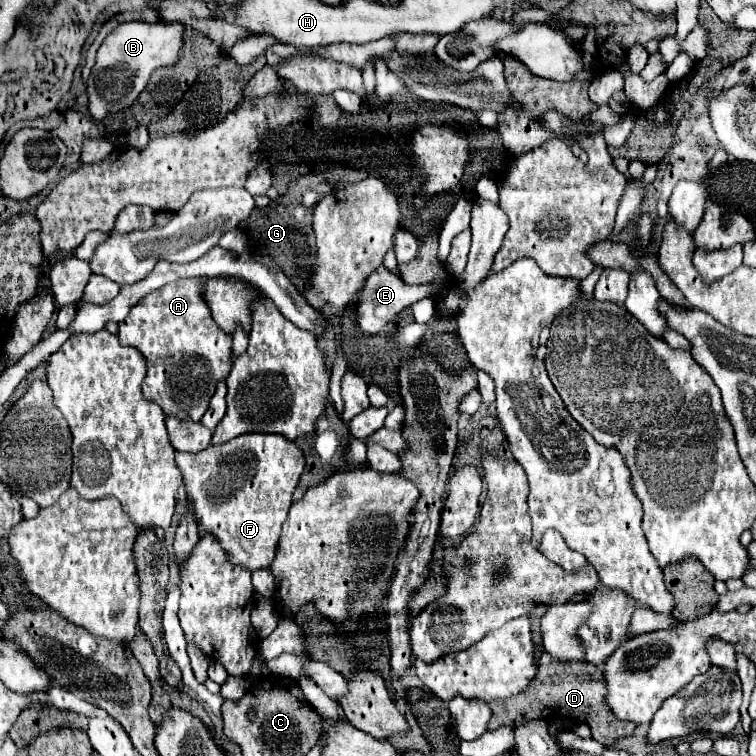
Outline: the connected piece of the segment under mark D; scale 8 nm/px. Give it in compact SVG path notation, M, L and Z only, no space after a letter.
M542 653L540 665L538 665L538 675L534 677L532 685L516 695L508 697L504 701L492 701L492 719L488 729L498 729L500 725L510 725L510 727L520 727L522 723L530 719L548 719L554 725L564 725L564 721L572 719L574 723L586 723L592 729L592 737L606 745L612 747L618 739L626 737L624 721L612 719L610 711L604 705L604 677L602 669L596 665L588 665L586 661L558 661L552 659L548 653Z

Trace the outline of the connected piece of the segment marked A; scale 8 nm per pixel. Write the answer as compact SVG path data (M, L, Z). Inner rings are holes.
M194 277L194 279L178 279L178 283L168 283L158 289L156 295L148 295L140 299L124 321L118 323L118 339L122 345L136 347L148 363L148 373L142 383L142 393L146 399L158 403L166 415L176 415L182 419L200 421L206 413L212 393L216 393L218 381L226 379L232 369L232 335L224 333L216 321L212 321L212 313L208 305L204 305L204 281L208 277Z

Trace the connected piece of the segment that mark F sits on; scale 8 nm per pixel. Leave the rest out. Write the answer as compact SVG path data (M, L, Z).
M246 433L238 435L222 445L208 445L200 453L176 453L176 465L184 477L188 501L198 523L220 539L222 549L226 551L228 561L234 565L254 569L266 569L274 561L274 553L280 541L282 523L286 521L288 509L292 505L294 487L304 471L304 455L294 441L284 439L282 435L270 433Z

